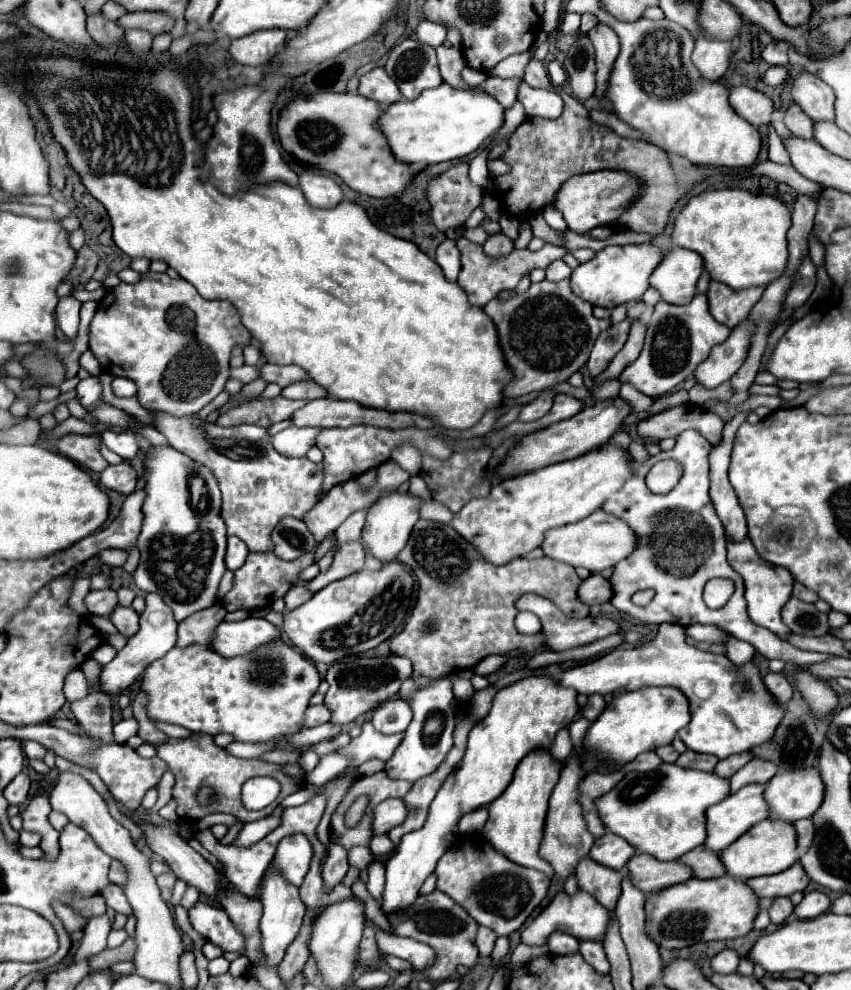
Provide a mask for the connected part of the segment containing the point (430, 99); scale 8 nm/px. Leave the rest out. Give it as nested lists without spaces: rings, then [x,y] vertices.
[[[443,81],[439,87],[423,91],[415,101],[403,99],[389,105],[379,123],[399,161],[427,167],[477,151],[485,139],[501,129],[503,117],[505,107],[491,93],[479,87],[455,89]]]

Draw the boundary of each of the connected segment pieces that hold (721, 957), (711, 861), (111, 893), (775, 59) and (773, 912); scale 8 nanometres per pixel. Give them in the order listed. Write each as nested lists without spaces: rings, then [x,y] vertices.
[[[723,949],[711,959],[711,969],[715,973],[735,973],[739,965],[739,953],[735,949]]]
[[[703,845],[699,849],[693,849],[691,853],[685,853],[681,857],[681,861],[685,865],[689,865],[693,869],[693,875],[699,879],[715,879],[715,877],[727,875],[727,869],[725,869],[719,853],[707,849]]]
[[[107,885],[107,889],[103,891],[103,897],[107,901],[107,907],[111,907],[113,911],[117,913],[123,913],[123,915],[131,915],[131,905],[123,893],[121,887],[117,885]]]
[[[773,41],[763,49],[763,59],[769,65],[787,65],[789,57],[787,57],[787,43],[783,41]]]
[[[775,897],[773,905],[769,907],[769,917],[775,925],[781,925],[787,921],[787,917],[793,913],[793,903],[789,897]]]

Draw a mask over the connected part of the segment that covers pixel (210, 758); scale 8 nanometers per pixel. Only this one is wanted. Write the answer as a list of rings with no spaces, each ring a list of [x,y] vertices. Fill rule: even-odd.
[[[191,733],[187,739],[167,739],[165,743],[157,745],[157,757],[163,759],[171,773],[175,775],[175,785],[173,785],[173,799],[177,801],[177,815],[185,821],[197,821],[209,813],[215,813],[215,811],[223,811],[223,813],[231,813],[235,817],[239,817],[242,822],[248,823],[257,821],[261,817],[269,816],[290,794],[296,792],[301,787],[303,782],[298,779],[295,782],[291,777],[283,775],[279,769],[281,765],[275,765],[275,763],[267,763],[267,761],[261,761],[261,759],[239,759],[239,757],[233,757],[229,755],[225,749],[217,747],[213,737],[207,735],[207,733]],[[257,775],[267,775],[267,777],[275,777],[279,783],[281,783],[281,791],[277,799],[259,811],[247,811],[241,803],[241,787],[247,779],[251,777],[257,777]],[[201,787],[209,787],[211,791],[215,791],[213,795],[213,801],[209,805],[201,805],[197,801],[197,791]]]

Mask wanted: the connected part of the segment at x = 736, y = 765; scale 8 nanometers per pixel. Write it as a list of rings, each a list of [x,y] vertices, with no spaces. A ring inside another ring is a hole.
[[[753,751],[747,753],[739,753],[739,755],[731,755],[727,759],[721,759],[715,767],[715,773],[719,777],[731,777],[735,771],[739,771],[743,765],[747,765],[753,759]]]

